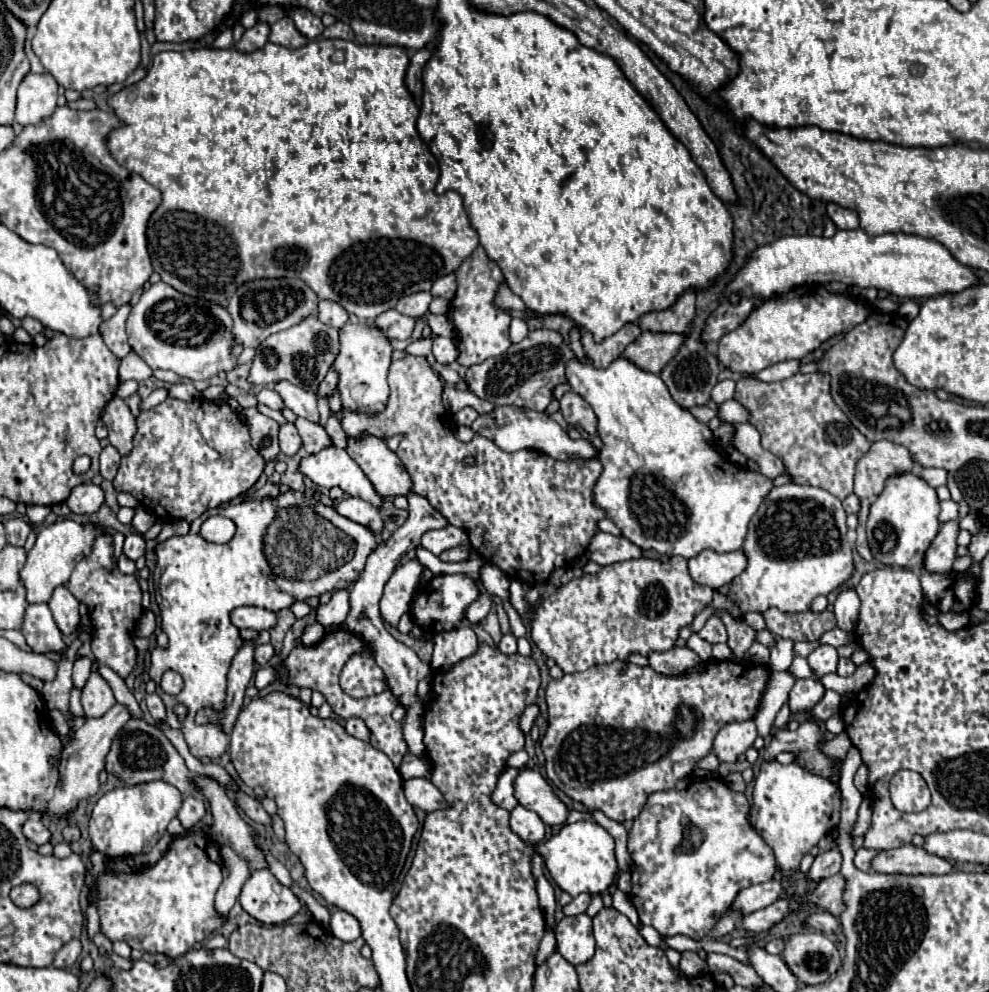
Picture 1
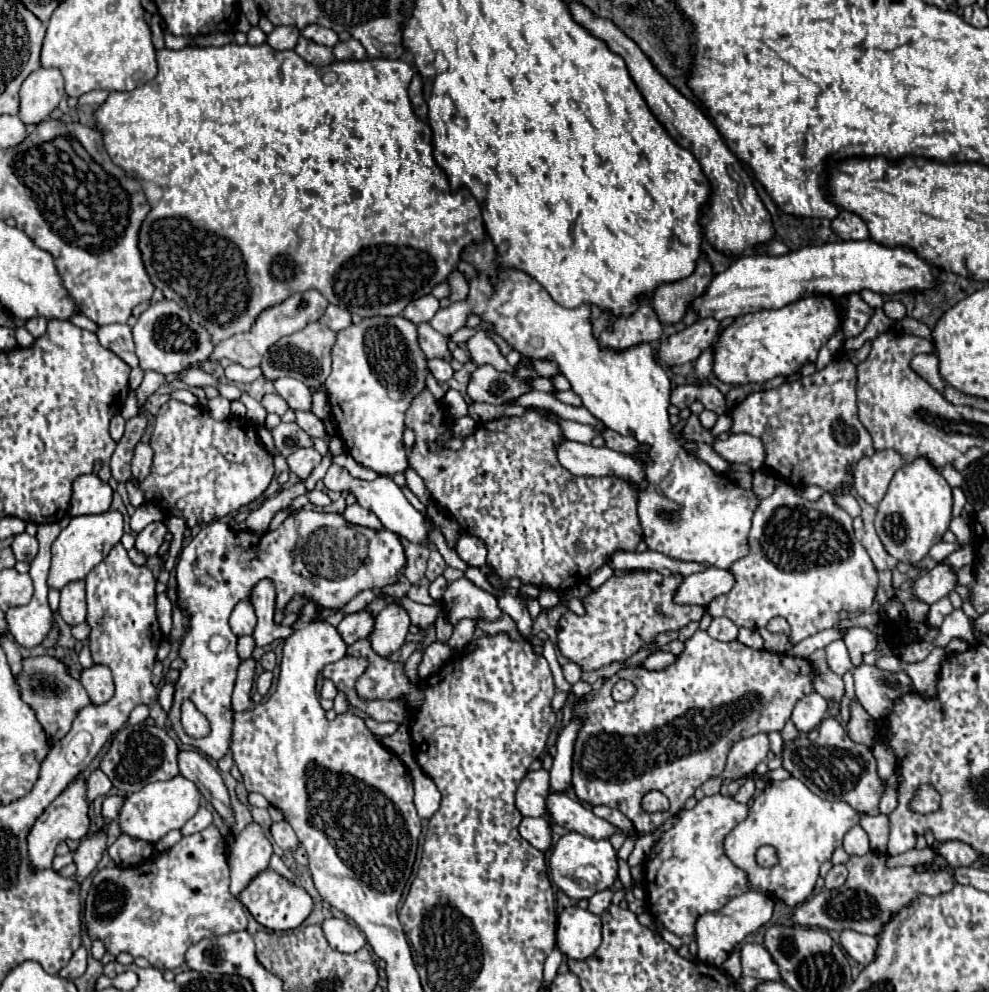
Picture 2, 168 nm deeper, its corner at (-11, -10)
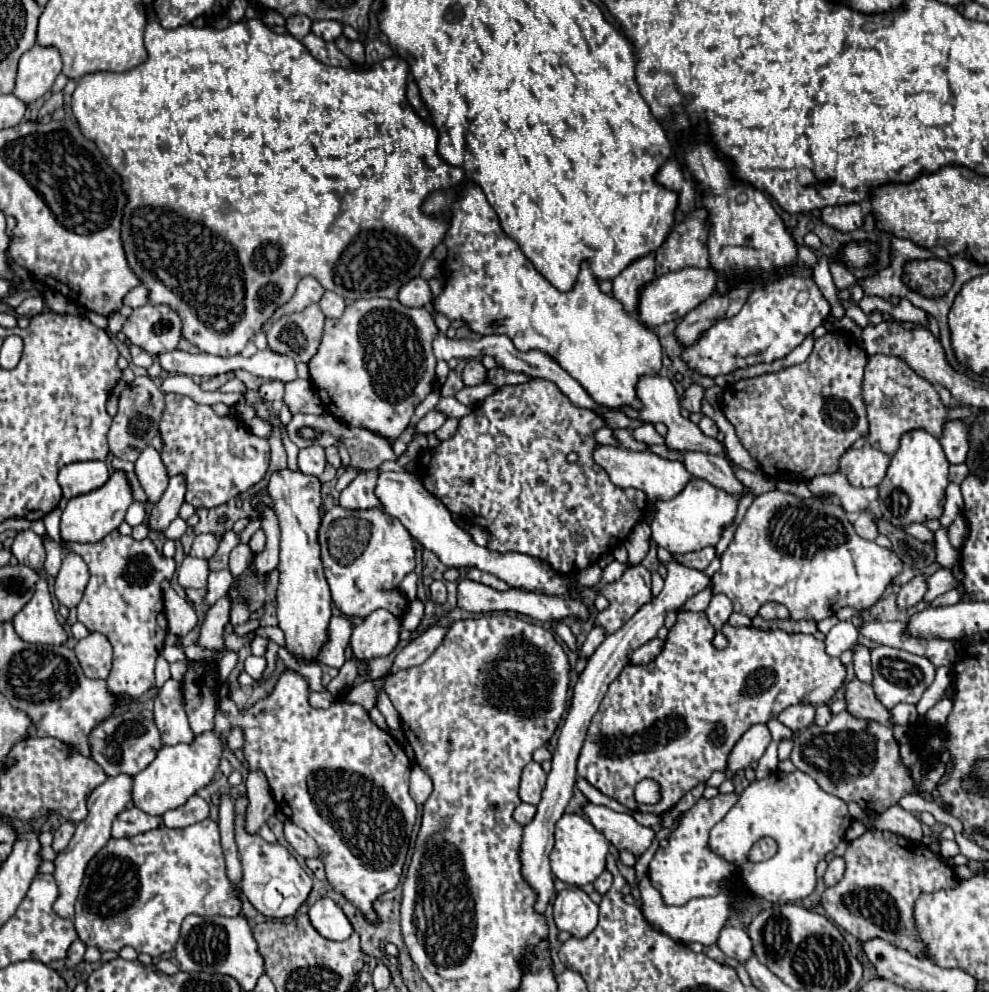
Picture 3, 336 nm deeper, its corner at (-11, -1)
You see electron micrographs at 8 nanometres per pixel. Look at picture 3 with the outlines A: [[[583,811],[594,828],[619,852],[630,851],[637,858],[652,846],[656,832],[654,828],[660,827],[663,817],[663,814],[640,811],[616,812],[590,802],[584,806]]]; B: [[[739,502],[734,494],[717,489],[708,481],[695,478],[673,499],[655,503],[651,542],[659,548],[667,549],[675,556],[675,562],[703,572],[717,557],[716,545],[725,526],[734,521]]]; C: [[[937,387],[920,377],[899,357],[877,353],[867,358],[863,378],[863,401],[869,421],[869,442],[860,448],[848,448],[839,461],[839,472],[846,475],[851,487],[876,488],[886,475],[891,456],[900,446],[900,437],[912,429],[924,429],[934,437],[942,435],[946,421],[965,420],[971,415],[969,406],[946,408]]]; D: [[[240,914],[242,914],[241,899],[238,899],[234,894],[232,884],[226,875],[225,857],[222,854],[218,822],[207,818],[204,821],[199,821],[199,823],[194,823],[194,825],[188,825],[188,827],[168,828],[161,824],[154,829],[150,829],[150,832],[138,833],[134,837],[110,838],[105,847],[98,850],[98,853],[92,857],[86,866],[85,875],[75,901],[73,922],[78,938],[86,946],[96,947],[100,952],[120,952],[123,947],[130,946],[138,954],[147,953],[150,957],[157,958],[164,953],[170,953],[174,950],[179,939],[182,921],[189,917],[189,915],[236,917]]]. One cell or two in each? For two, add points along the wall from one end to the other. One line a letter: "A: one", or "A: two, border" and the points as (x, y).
A: two, border (631, 813), (642, 824), (654, 827)
B: two, border (715, 546), (709, 545), (675, 556)
C: two, border (868, 443), (879, 450), (890, 456)
D: one

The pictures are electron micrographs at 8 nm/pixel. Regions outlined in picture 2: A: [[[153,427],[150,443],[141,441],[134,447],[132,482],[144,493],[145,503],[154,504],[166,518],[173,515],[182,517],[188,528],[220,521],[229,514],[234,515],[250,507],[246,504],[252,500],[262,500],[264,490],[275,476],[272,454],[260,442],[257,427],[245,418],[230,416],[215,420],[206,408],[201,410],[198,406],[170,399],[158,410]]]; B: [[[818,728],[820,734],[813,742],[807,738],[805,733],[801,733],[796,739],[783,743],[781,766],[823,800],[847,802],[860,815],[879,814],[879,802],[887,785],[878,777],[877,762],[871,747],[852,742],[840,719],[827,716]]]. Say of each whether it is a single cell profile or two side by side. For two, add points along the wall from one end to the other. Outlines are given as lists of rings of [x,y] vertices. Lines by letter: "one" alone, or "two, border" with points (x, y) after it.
A: two, border (149, 444), (152, 451), (149, 472), (142, 479), (133, 479)
B: one

